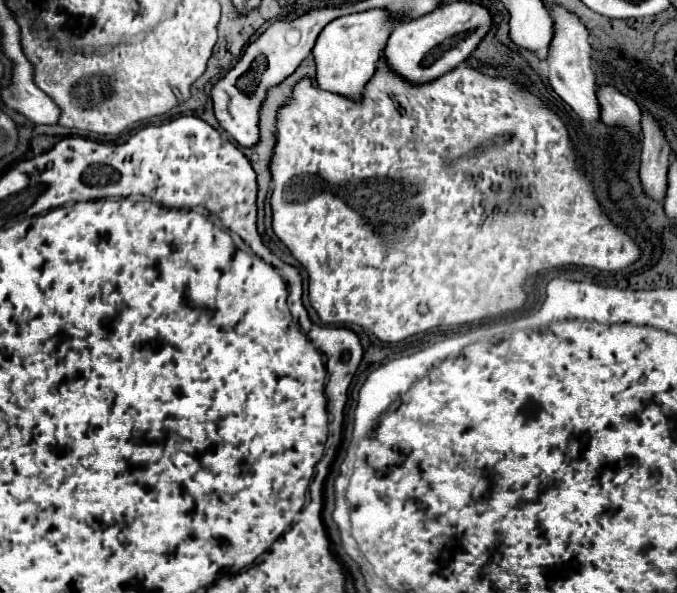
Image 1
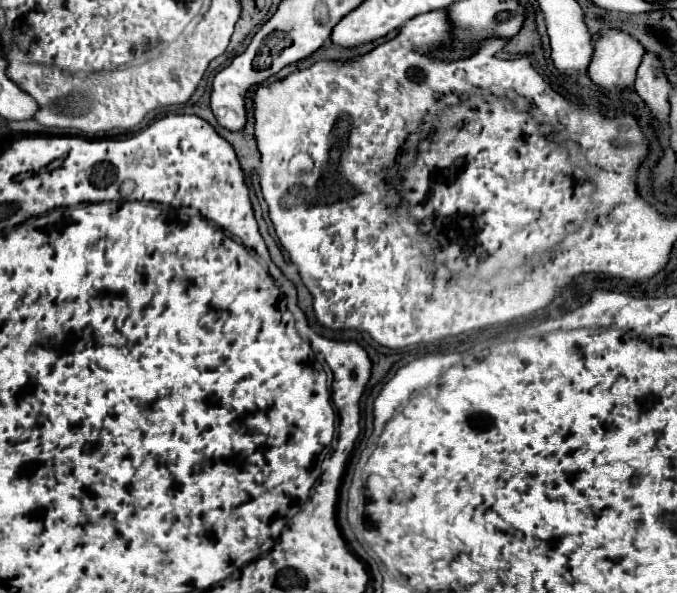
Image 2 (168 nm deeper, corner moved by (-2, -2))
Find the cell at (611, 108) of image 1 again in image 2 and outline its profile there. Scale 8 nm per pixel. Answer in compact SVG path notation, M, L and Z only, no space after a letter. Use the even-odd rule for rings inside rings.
M608 30L594 44L594 58L588 66L588 76L606 94L632 88L636 68L644 56L642 46L628 34Z

